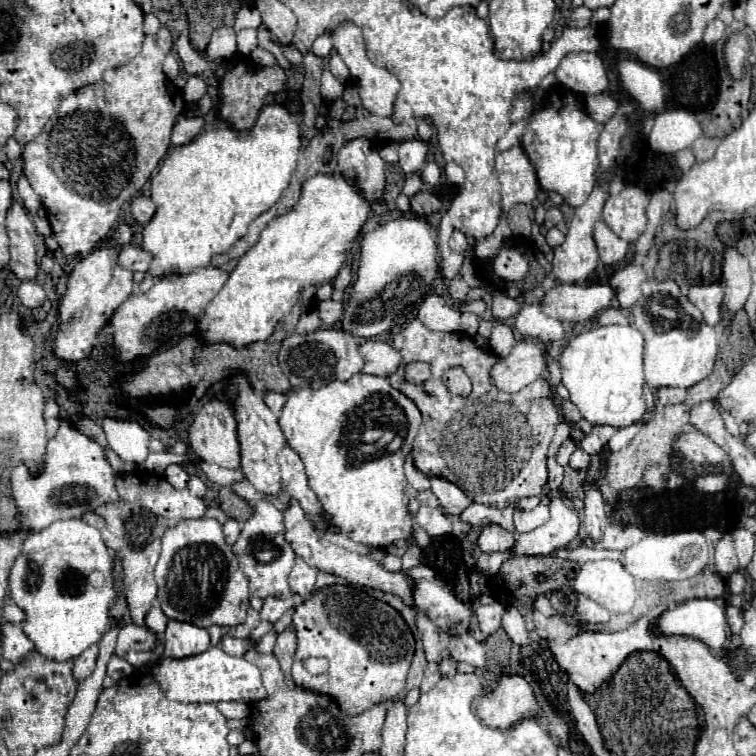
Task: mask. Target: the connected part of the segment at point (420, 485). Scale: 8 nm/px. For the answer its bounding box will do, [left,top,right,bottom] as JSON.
[404,458,430,492]

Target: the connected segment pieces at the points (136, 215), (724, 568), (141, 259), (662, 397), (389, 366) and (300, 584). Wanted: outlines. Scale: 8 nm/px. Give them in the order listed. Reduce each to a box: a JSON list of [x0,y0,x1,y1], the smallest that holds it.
[[130,196,156,224],[716,534,736,576],[118,244,152,272],[658,388,686,404],[360,339,402,378],[290,558,318,596]]

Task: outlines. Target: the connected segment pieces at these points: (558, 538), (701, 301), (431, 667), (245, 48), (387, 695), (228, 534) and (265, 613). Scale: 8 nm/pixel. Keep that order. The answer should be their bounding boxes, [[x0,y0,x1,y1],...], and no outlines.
[[512,492,580,556],[688,284,724,326],[420,662,442,692],[238,28,258,56],[292,584,414,714],[222,520,240,544],[260,596,296,622]]

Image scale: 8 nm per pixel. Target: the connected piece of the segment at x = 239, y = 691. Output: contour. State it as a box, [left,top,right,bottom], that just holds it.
[154,646,266,702]

